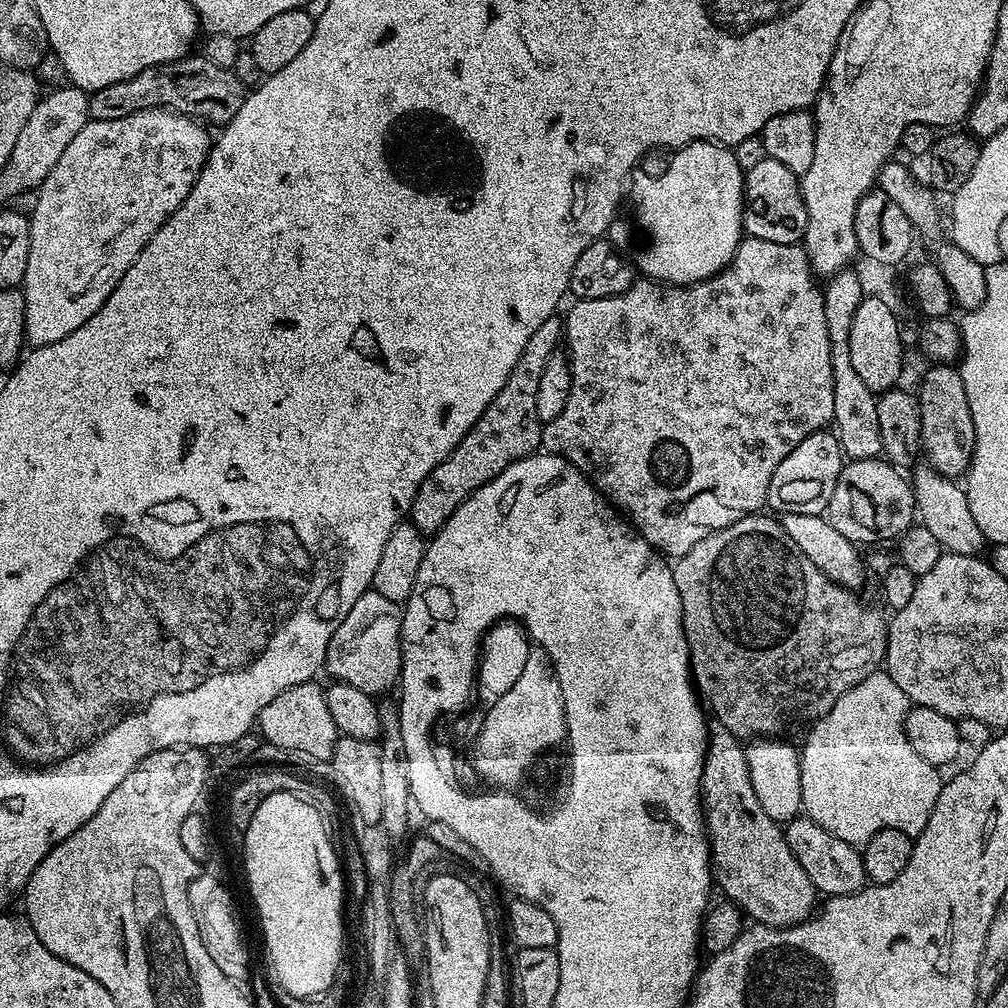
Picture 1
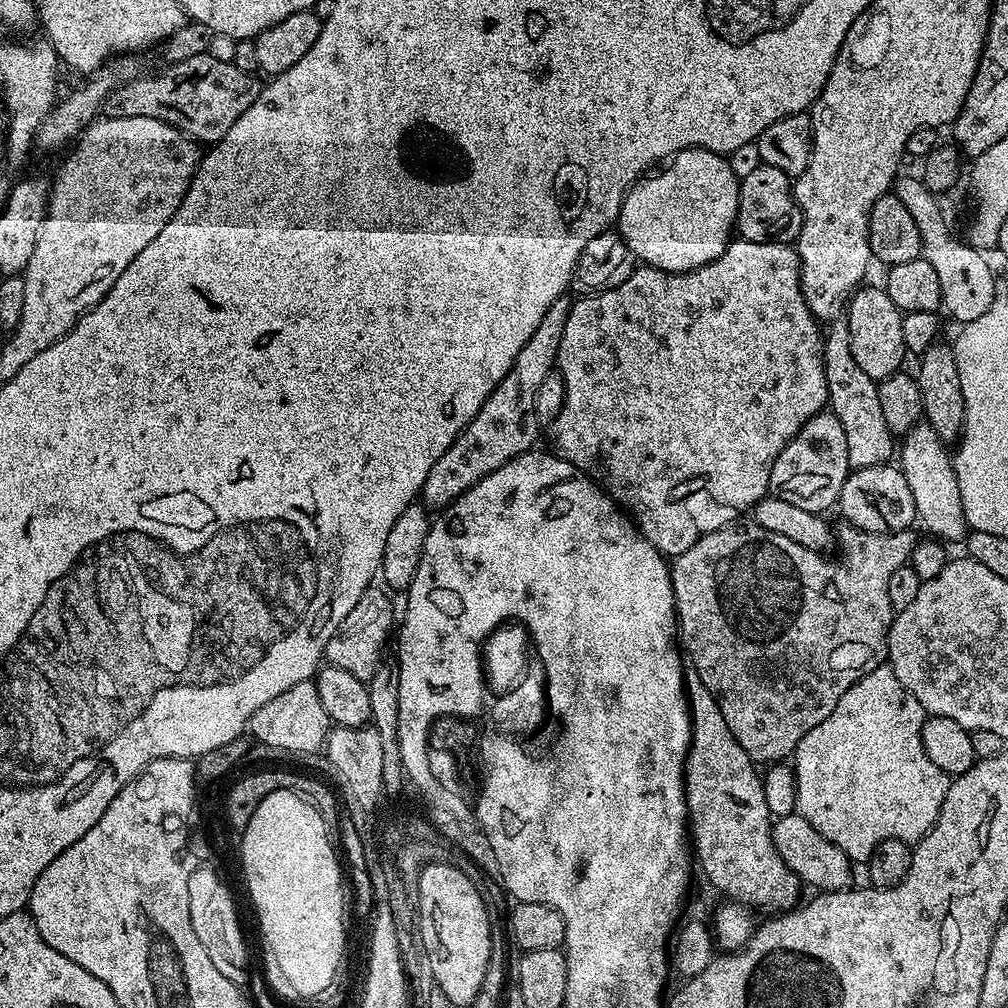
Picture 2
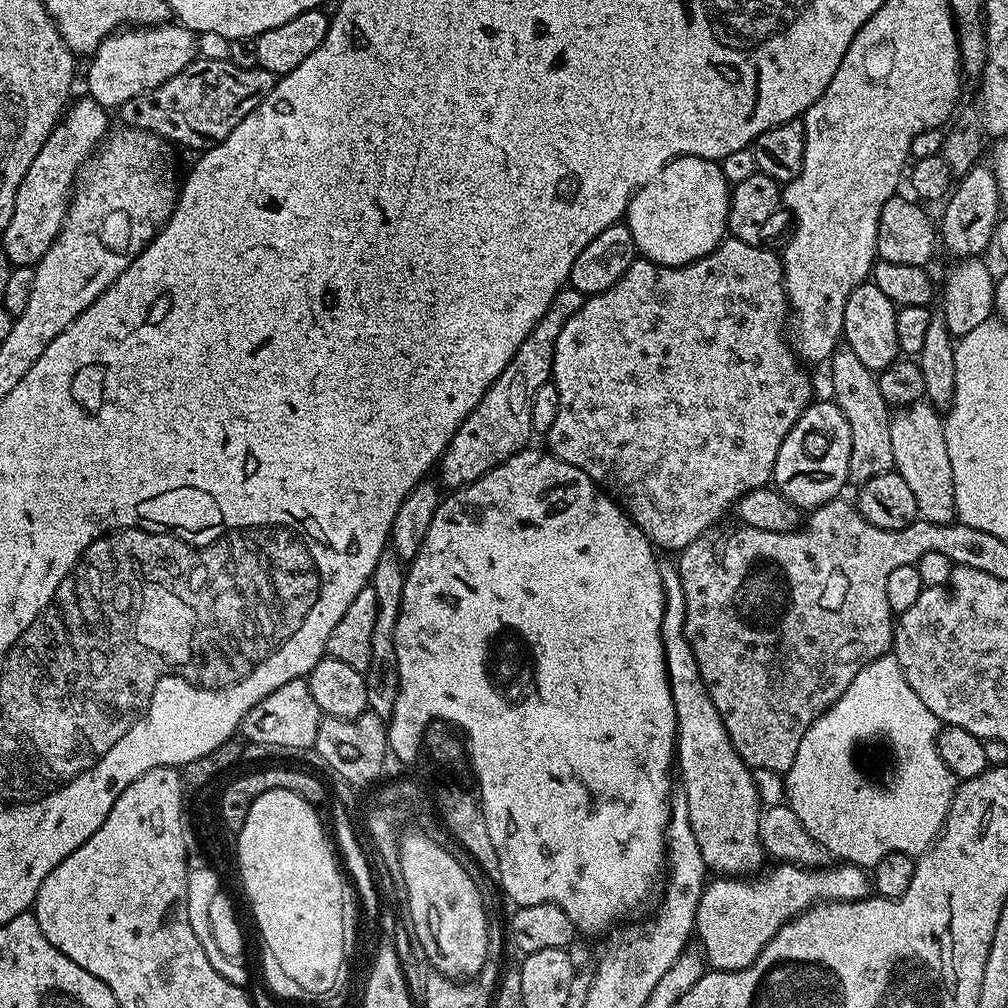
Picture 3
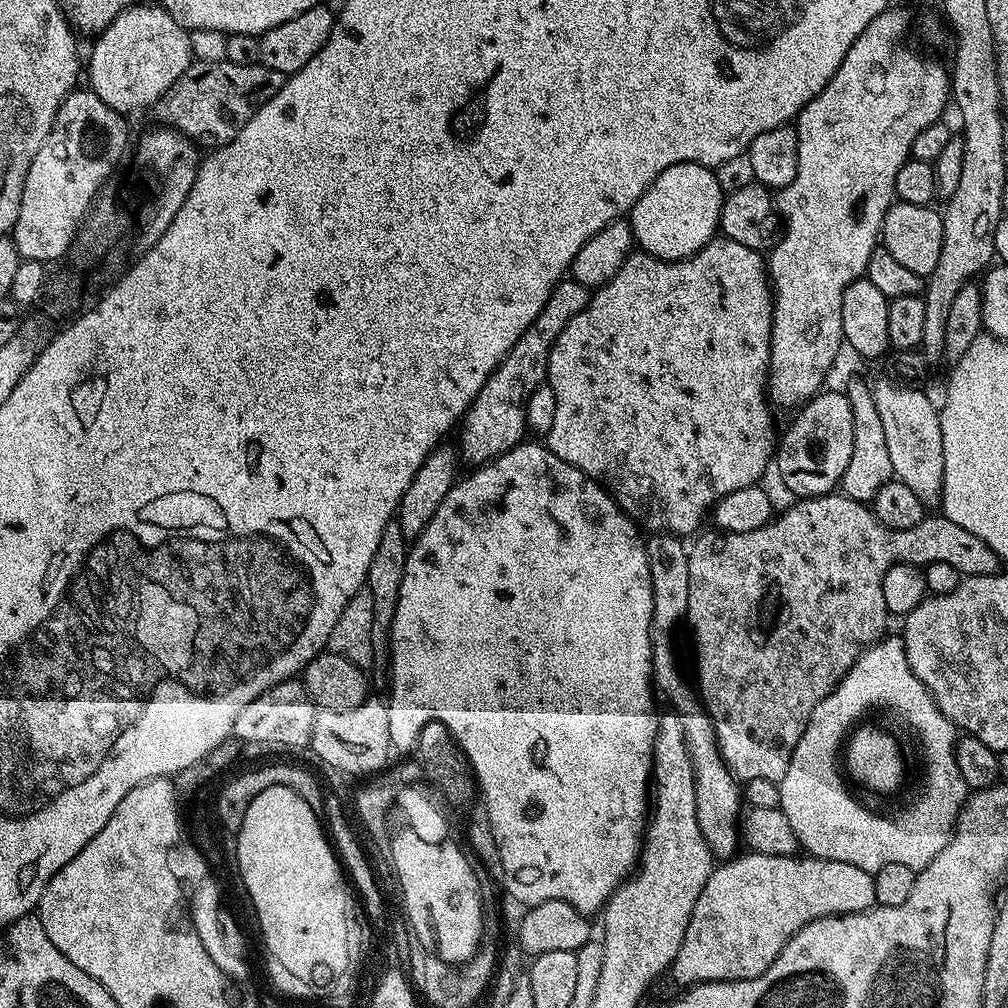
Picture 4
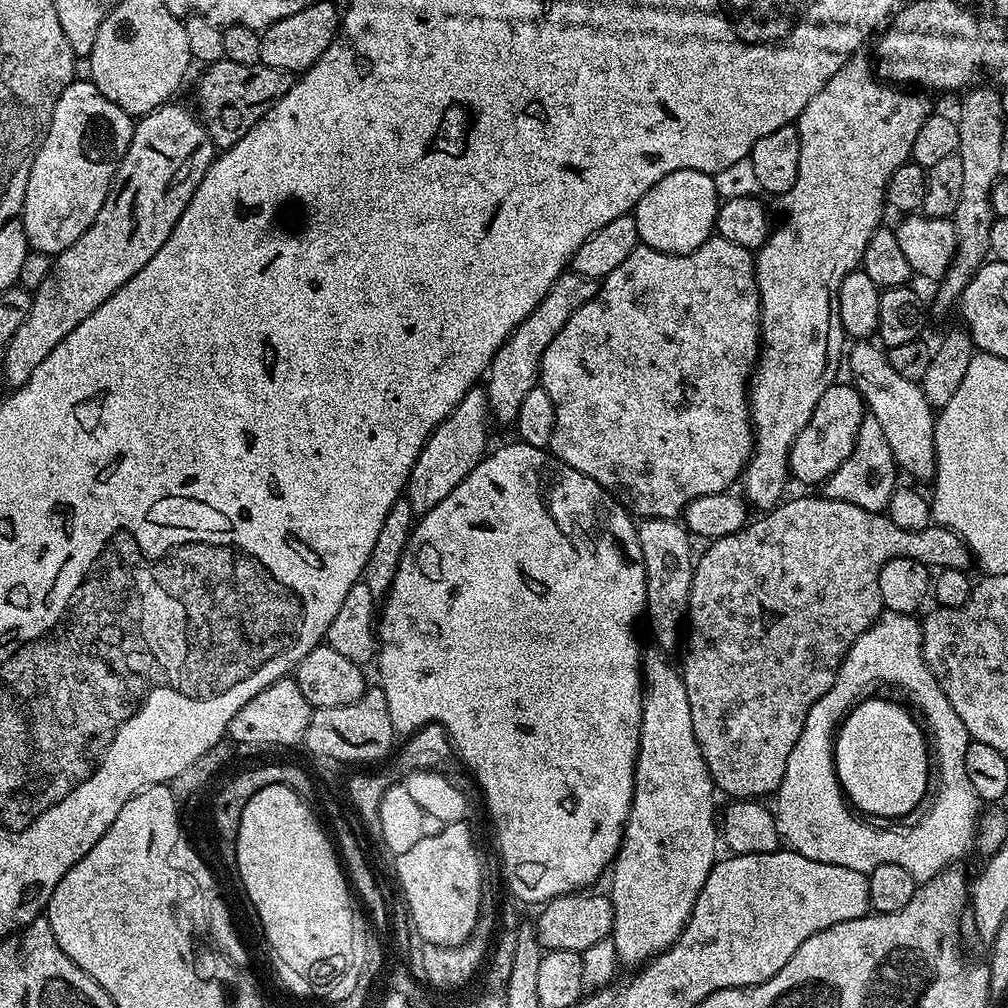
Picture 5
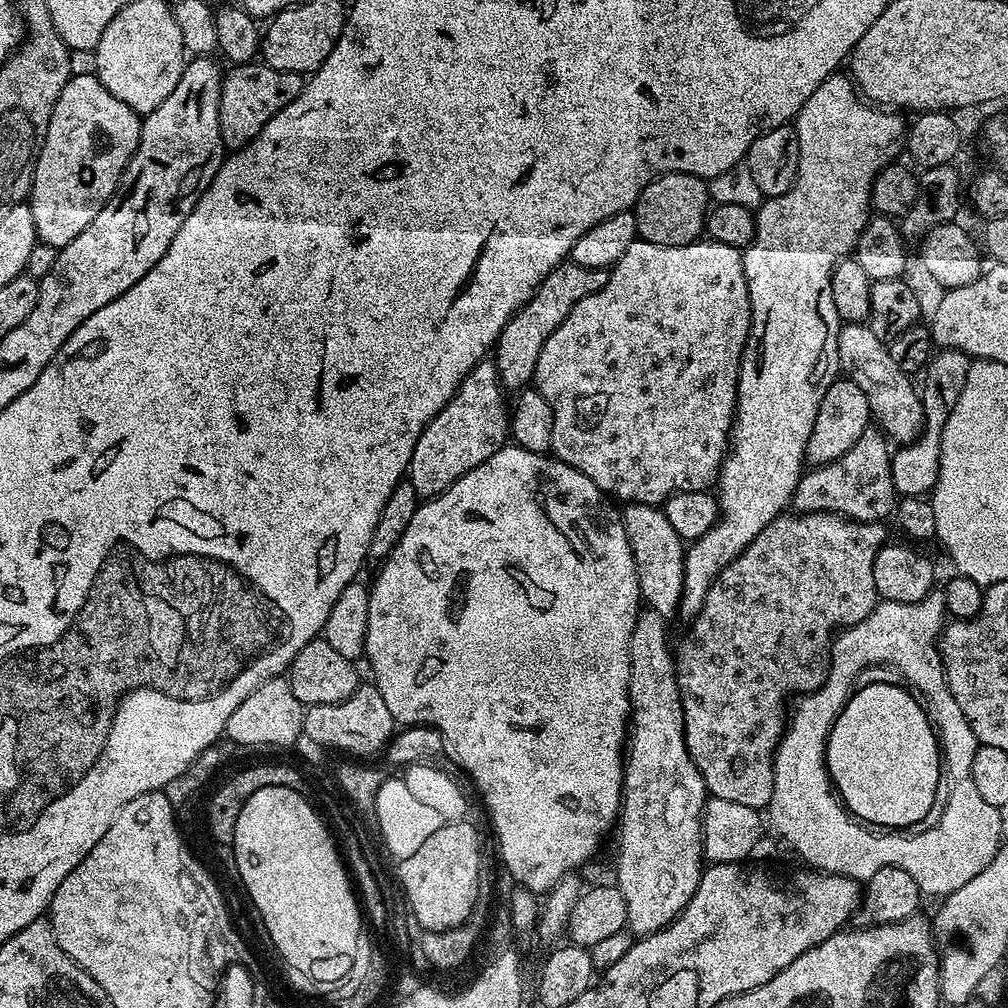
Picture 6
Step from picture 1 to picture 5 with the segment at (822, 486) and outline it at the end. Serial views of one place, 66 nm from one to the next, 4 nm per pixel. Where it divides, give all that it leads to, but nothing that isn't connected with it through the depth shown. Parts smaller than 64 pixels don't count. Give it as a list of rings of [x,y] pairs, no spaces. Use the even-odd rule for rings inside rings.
[[[837,382],[829,386],[826,394],[818,398],[818,406],[810,414],[810,422],[802,426],[798,438],[794,438],[792,449],[788,455],[788,471],[791,479],[801,480],[804,484],[823,485],[850,458],[850,450],[854,450],[854,442],[858,438],[858,426],[862,426],[862,418],[866,415],[864,397],[851,383]]]

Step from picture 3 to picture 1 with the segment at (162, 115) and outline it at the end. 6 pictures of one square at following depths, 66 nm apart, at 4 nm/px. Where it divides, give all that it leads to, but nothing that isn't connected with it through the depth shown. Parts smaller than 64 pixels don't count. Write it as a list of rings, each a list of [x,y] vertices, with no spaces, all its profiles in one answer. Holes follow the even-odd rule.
[[[189,54],[180,60],[148,68],[132,79],[111,83],[89,95],[89,119],[114,121],[128,114],[150,108],[167,108],[169,112],[181,112],[184,116],[203,122],[205,125],[223,126],[229,124],[238,114],[246,95],[246,86],[235,71],[214,66],[202,54]]]

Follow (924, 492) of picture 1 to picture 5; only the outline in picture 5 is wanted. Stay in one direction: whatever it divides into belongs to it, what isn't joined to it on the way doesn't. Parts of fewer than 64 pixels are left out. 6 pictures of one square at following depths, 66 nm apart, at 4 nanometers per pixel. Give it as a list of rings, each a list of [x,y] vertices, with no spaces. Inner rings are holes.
[[[856,342],[853,343],[856,344],[853,348],[851,345],[847,349],[846,368],[852,371],[851,383],[864,397],[870,415],[882,422],[882,434],[886,434],[886,442],[890,442],[897,469],[901,473],[909,472],[916,480],[931,481],[936,475],[934,409],[930,402],[926,402],[926,394],[919,383],[910,378],[902,378],[902,374],[890,366],[887,355],[875,343],[868,343],[872,342]]]

